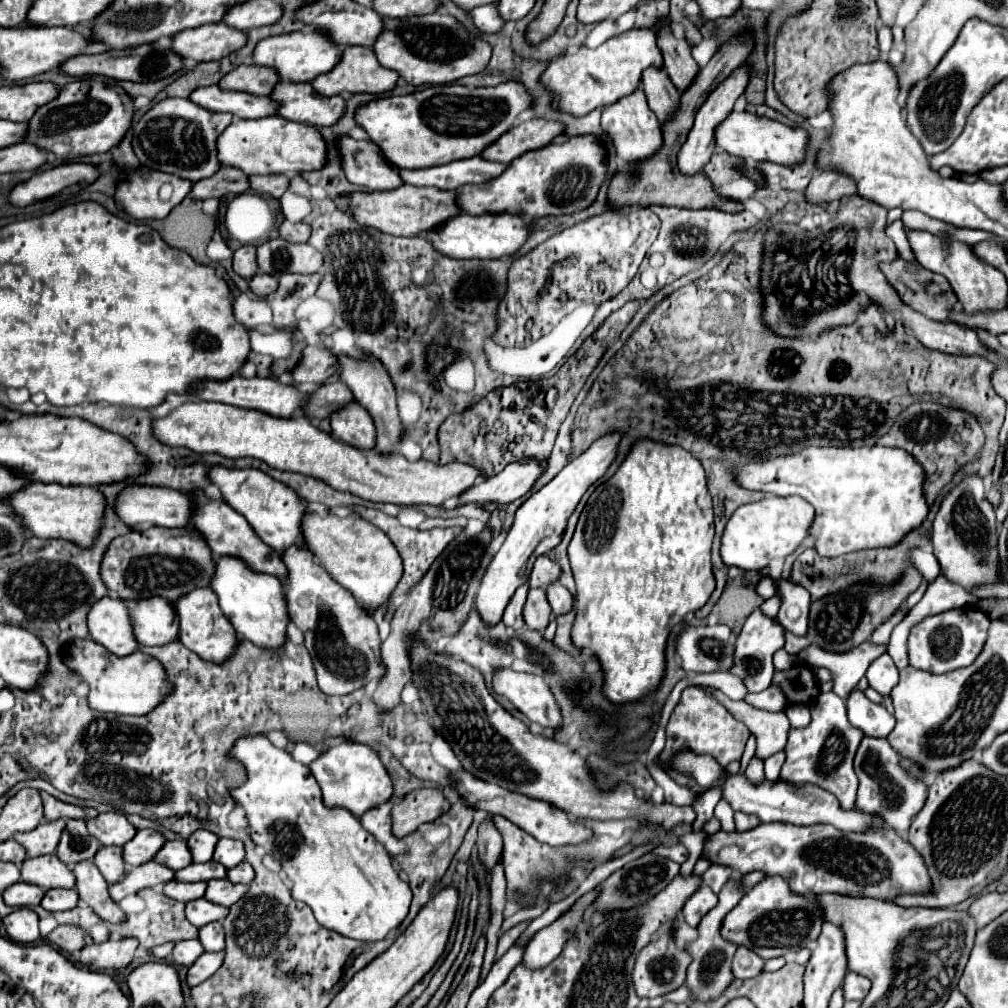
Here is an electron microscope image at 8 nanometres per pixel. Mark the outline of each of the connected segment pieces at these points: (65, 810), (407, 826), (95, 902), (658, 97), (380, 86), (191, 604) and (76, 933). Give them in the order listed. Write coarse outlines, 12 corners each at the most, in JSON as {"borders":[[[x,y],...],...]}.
{"borders":[[[41,793],[45,821],[87,819],[83,807]],[[419,789],[391,809],[397,839],[449,809],[439,789]],[[93,861],[73,867],[79,899],[103,921],[123,923],[109,885]],[[663,69],[643,73],[643,91],[663,127],[677,113],[677,93]],[[347,47],[311,85],[325,97],[393,91],[399,73],[371,47]],[[211,589],[175,603],[179,641],[225,663],[237,633]],[[59,925],[47,937],[67,953],[85,947],[77,925]]]}

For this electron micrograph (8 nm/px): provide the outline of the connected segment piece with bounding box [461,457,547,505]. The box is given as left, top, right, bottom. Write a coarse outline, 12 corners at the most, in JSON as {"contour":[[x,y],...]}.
{"contour":[[519,459],[461,495],[507,505],[545,473],[547,461]]}

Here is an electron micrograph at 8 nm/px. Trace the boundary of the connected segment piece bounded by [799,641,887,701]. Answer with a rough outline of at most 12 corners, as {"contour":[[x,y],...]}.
{"contour":[[863,645],[847,653],[807,647],[803,665],[833,673],[833,691],[847,701],[867,667],[887,645]]}

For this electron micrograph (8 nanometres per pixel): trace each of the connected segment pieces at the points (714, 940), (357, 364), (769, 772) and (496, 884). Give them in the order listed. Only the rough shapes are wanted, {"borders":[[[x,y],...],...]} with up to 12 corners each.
{"borders":[[[741,875],[719,891],[719,903],[699,923],[687,987],[699,1001],[727,989],[735,945],[721,923],[745,889]],[[339,355],[341,381],[371,413],[377,451],[395,451],[403,425],[383,365]],[[785,753],[765,761],[765,779],[777,781],[779,769],[785,761]],[[501,861],[491,867],[491,905],[505,909]]]}

